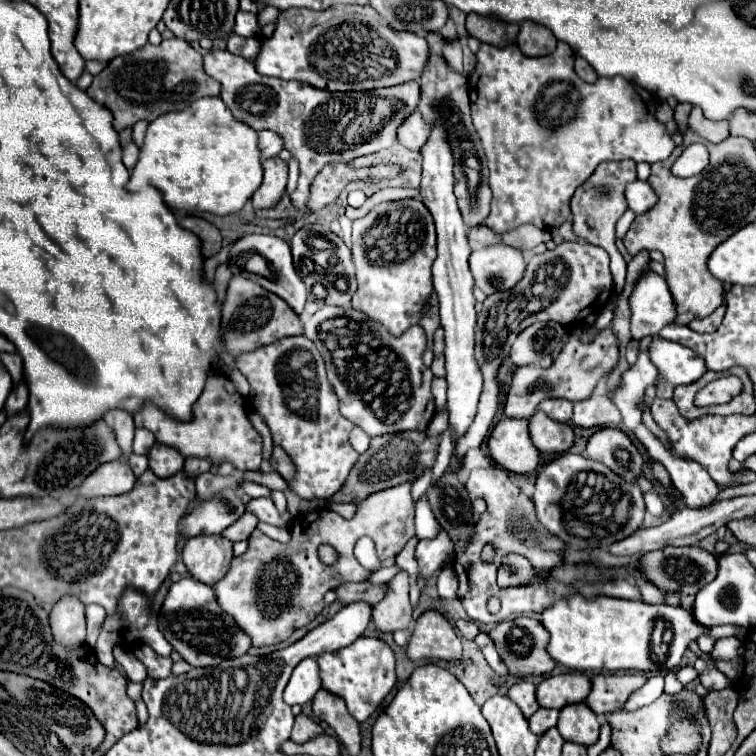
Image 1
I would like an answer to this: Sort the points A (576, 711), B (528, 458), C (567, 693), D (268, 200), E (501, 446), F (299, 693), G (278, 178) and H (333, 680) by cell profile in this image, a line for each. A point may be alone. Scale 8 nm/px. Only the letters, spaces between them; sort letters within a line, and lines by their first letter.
A
B E
C
D G
F
H

